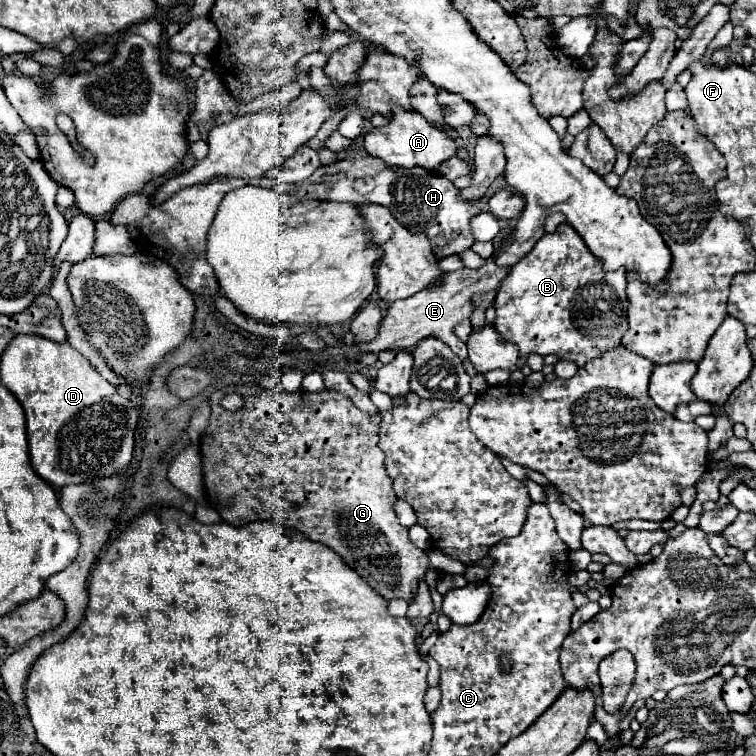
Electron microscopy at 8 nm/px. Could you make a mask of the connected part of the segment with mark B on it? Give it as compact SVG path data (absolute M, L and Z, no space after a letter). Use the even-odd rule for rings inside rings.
M561 224L555 234L545 234L531 254L511 268L501 282L495 298L495 330L519 346L519 360L525 362L529 354L557 354L563 360L573 360L579 366L599 358L603 352L621 346L621 336L629 328L627 322L629 300L625 294L625 272L605 272L603 264L585 246L583 238L569 226Z

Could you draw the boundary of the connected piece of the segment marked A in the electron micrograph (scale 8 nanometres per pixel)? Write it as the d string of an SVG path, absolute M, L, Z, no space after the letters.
M397 108L395 116L389 120L387 126L375 128L373 132L365 134L365 150L373 158L381 158L387 166L397 166L397 168L405 168L405 170L419 166L419 168L429 170L431 174L437 174L439 166L445 160L457 156L459 142L453 136L449 136L445 130L427 122L421 114Z

